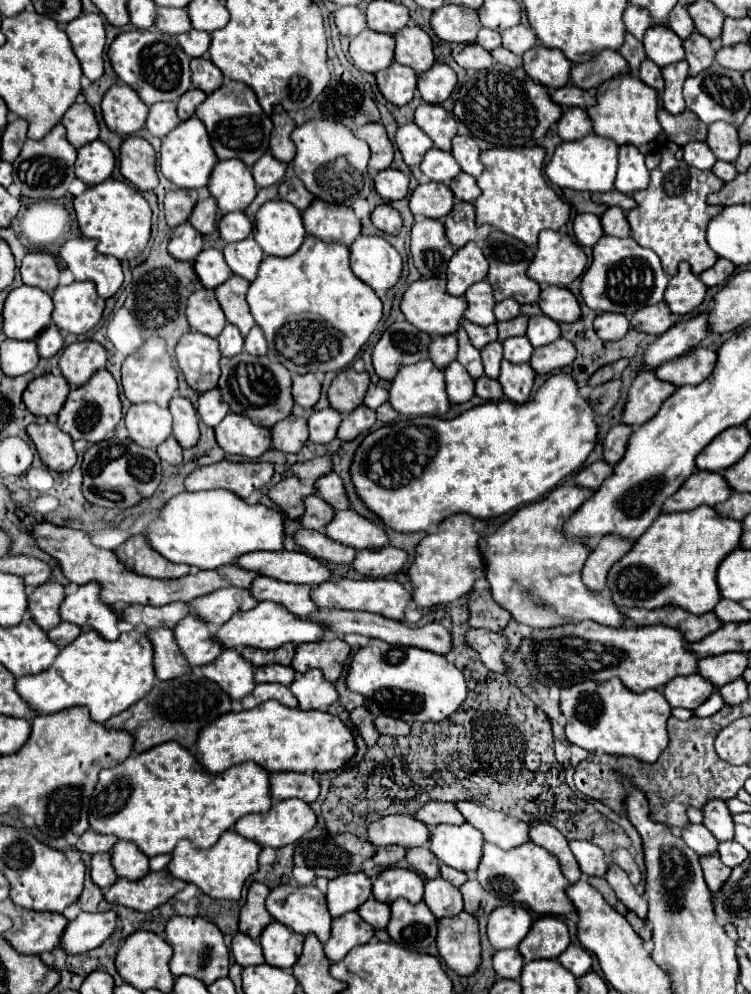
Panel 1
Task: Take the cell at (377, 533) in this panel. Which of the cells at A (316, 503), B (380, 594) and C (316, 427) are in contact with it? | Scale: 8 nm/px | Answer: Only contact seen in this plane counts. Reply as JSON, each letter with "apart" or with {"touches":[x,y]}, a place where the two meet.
{"A":{"touches":[329,520]},"B":"apart","C":"apart"}

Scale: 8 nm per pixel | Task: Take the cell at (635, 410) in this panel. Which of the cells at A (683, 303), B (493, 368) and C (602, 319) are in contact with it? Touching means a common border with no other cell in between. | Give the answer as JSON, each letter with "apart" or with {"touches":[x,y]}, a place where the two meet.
{"A":"apart","B":"apart","C":"apart"}

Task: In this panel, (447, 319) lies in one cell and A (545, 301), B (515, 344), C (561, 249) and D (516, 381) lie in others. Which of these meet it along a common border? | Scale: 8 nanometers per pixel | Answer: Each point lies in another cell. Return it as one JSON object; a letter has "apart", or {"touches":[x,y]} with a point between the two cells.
{"A":"apart","B":"apart","C":"apart","D":"apart"}

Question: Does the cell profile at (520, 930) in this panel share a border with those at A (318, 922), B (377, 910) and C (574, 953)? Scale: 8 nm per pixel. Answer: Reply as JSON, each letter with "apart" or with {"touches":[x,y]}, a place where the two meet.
{"A":"apart","B":"apart","C":"apart"}

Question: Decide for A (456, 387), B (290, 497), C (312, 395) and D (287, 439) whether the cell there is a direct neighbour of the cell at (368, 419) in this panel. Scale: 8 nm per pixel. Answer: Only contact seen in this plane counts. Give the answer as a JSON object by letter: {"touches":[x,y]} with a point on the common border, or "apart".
{"A":"apart","B":"apart","C":"apart","D":"apart"}

